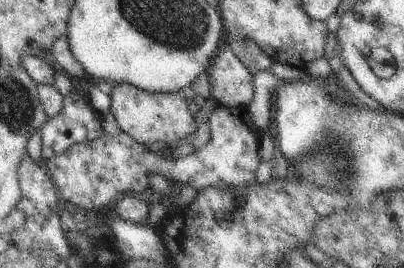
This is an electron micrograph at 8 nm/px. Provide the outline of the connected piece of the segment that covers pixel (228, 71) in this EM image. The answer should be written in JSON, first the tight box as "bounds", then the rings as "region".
{"bounds":[208,49,255,110],"region":[[[229,49],[218,53],[208,67],[211,96],[233,110],[247,106],[255,94],[254,76]]]}

